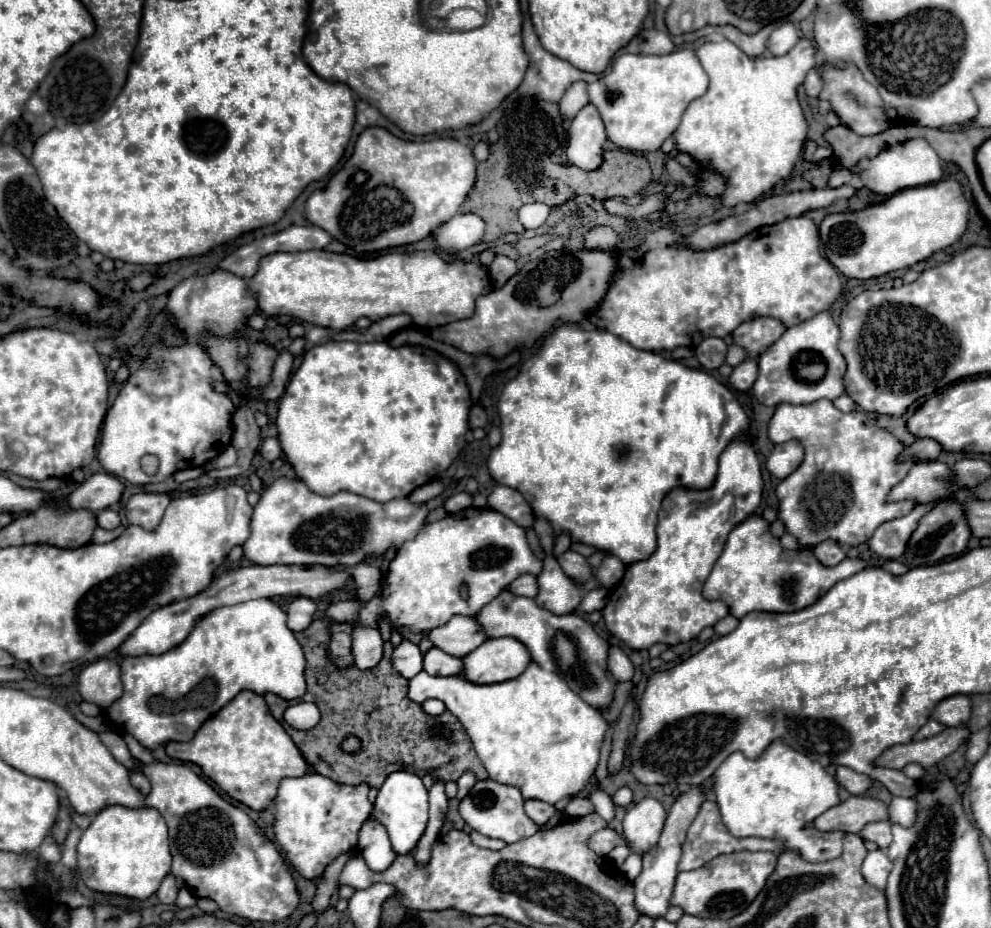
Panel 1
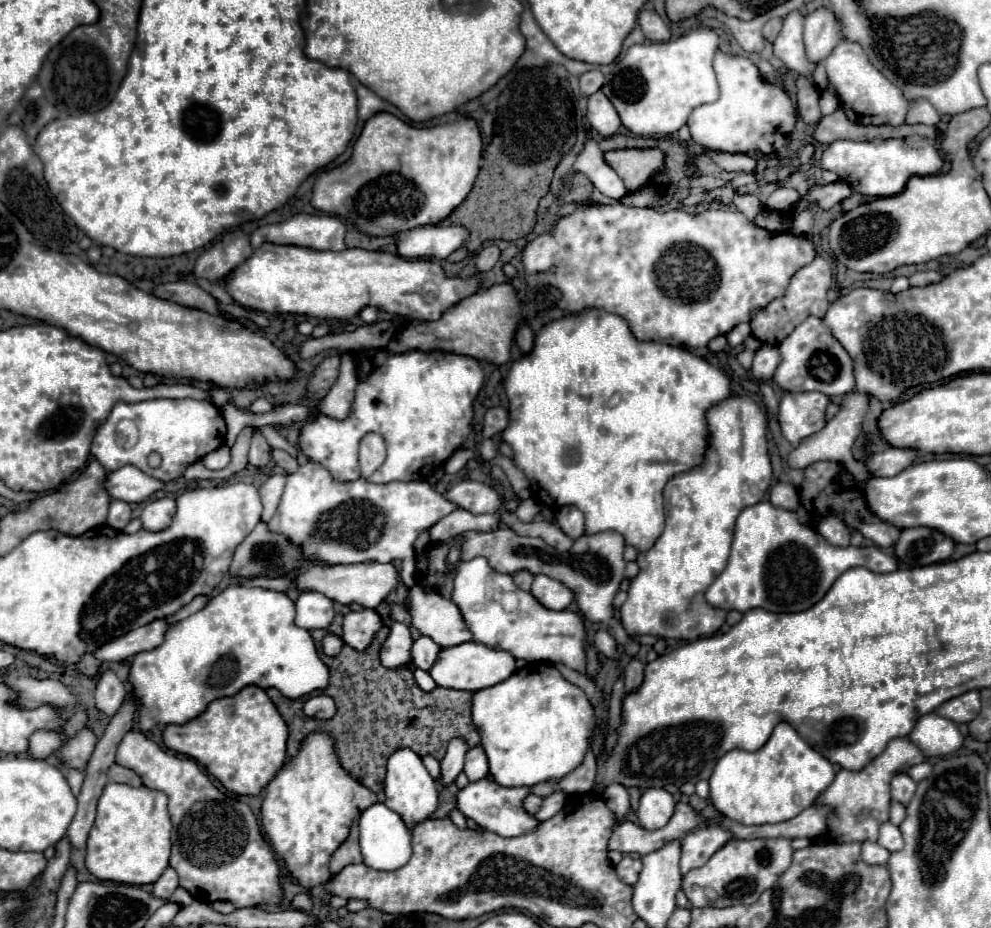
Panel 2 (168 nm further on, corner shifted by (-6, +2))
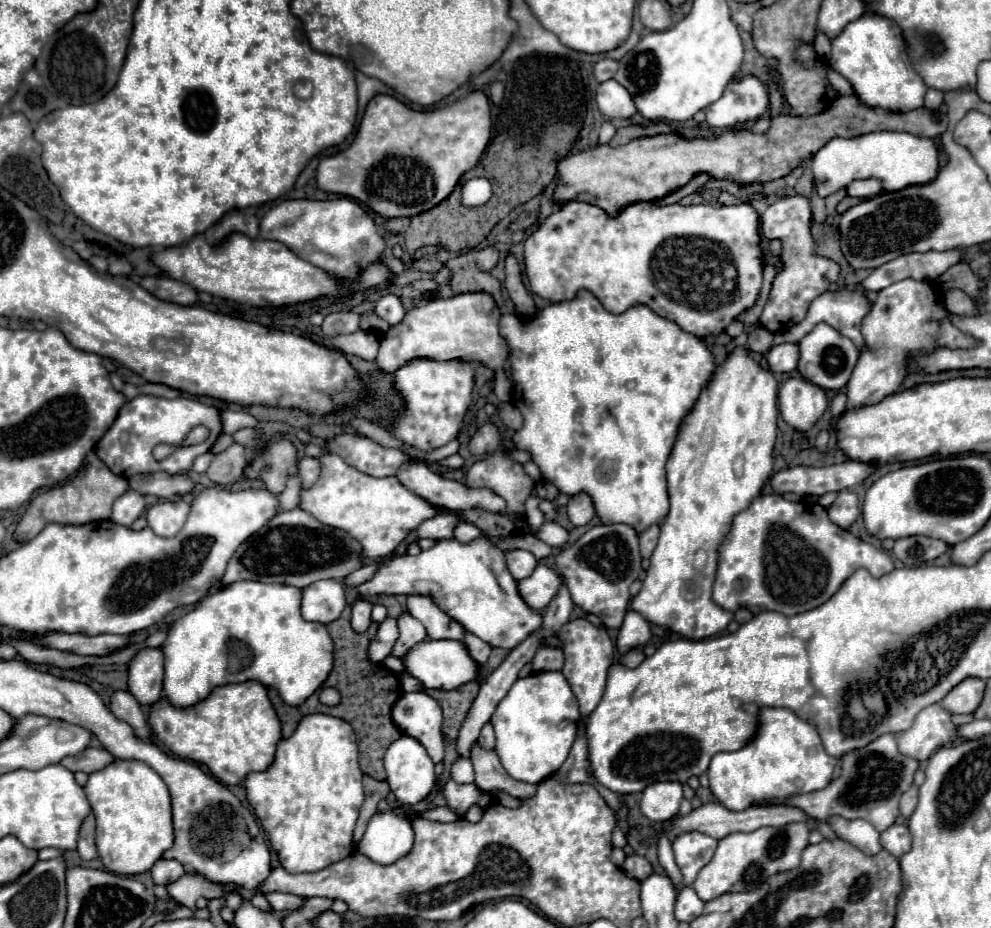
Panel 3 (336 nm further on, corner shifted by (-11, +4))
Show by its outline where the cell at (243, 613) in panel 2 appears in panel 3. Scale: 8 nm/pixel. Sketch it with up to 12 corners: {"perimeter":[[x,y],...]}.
{"perimeter":[[236,581],[176,619],[164,699],[254,679],[302,705],[334,647],[298,587]]}

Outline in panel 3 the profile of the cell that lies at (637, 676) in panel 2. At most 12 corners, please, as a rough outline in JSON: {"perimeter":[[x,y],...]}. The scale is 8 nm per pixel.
{"perimeter":[[632,649],[624,657],[620,663],[636,669],[644,661],[644,651]]}

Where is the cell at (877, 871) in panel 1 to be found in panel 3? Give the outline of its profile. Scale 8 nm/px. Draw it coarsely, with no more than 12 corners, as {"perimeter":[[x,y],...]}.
{"perimeter":[[832,817],[836,837],[866,855],[882,851],[880,833],[864,819]]}

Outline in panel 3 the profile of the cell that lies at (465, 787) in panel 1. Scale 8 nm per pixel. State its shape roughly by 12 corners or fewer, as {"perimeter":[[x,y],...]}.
{"perimeter":[[486,723],[478,743],[482,749],[494,749],[492,725]]}

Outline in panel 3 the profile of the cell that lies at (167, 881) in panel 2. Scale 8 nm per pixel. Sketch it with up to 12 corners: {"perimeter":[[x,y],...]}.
{"perimeter":[[160,859],[150,869],[156,885],[168,885],[184,875],[178,861]]}

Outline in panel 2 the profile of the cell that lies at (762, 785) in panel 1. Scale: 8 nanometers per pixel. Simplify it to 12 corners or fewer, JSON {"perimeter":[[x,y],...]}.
{"perimeter":[[789,723],[733,749],[709,799],[743,825],[781,823],[831,785],[833,765]]}

